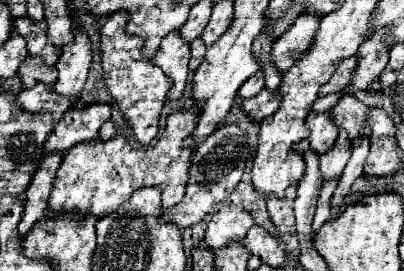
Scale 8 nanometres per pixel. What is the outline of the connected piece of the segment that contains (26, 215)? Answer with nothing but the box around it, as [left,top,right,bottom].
[19,155,61,235]

